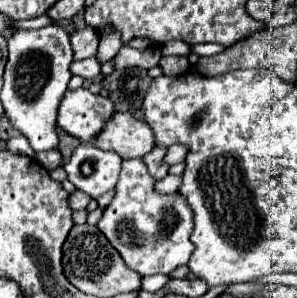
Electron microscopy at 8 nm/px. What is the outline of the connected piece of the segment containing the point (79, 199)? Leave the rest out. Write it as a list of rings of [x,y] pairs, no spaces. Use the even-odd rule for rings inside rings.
[[[73,191],[73,193],[69,195],[69,199],[67,199],[67,203],[69,203],[71,209],[85,209],[89,201],[91,201],[89,195],[85,195],[85,193],[81,193],[81,191]]]

